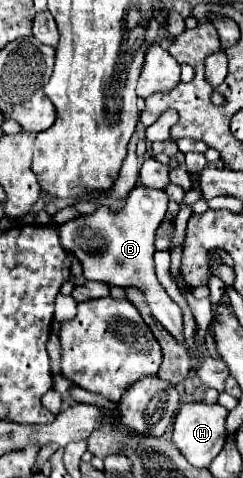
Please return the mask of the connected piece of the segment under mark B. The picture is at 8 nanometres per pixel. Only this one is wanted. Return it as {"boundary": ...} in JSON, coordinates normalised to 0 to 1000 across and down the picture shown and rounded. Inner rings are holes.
{"boundary":[[[560,389],[535,397],[519,427],[494,444],[461,448],[428,435],[395,439],[387,448],[346,452],[337,460],[321,460],[329,473],[362,477],[420,477],[436,469],[453,469],[453,494],[412,494],[436,502],[436,519],[420,527],[395,523],[354,523],[329,515],[296,515],[296,523],[280,523],[288,531],[305,531],[346,561],[346,582],[354,586],[412,586],[412,590],[453,590],[477,594],[494,603],[510,598],[560,598],[593,611],[601,632],[626,644],[626,661],[749,720],[765,724],[757,711],[757,682],[749,682],[749,649],[724,632],[708,632],[708,623],[683,615],[683,607],[667,603],[667,594],[650,590],[642,573],[634,573],[634,490],[642,477],[658,473],[658,464],[675,460],[691,435],[691,410],[675,397],[626,397],[626,393],[593,393],[593,389]]]}

